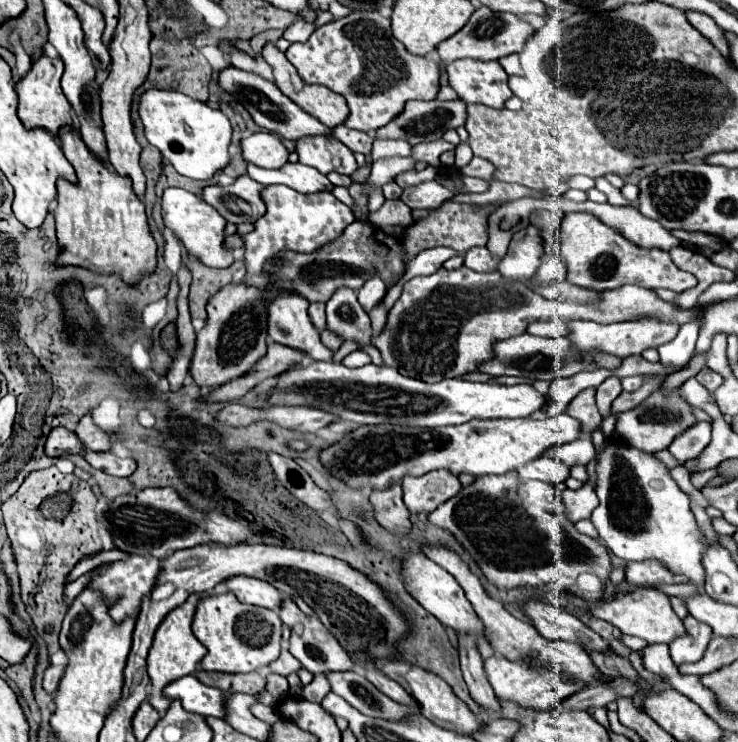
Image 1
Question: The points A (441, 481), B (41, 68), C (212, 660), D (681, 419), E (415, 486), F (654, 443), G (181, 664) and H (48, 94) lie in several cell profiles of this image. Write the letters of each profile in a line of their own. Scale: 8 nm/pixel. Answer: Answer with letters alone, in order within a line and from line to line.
A E
B H
C
D F
G

